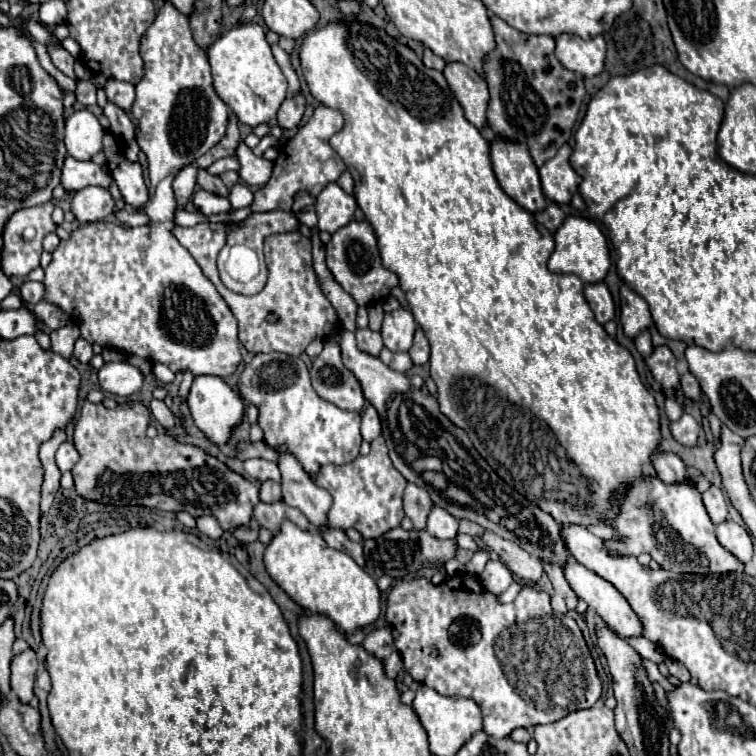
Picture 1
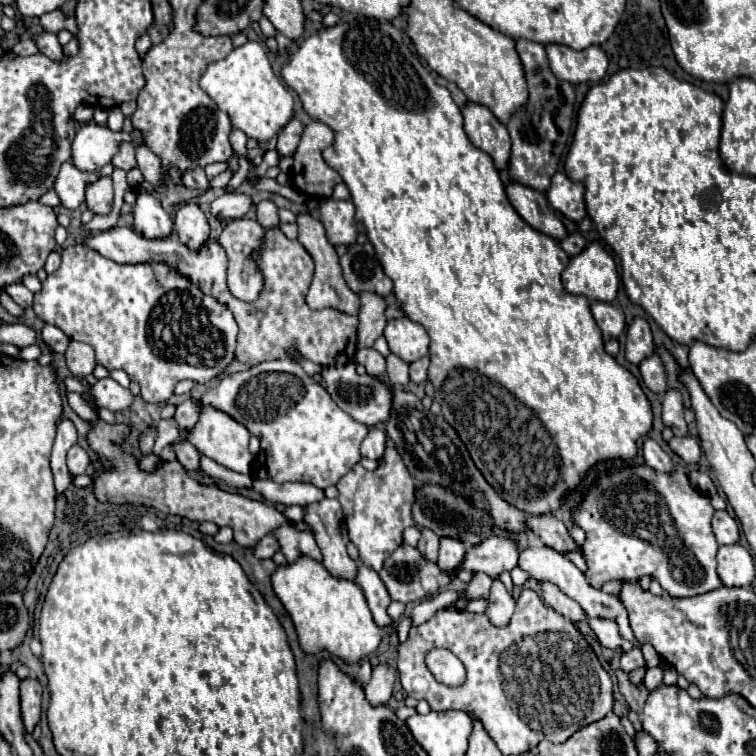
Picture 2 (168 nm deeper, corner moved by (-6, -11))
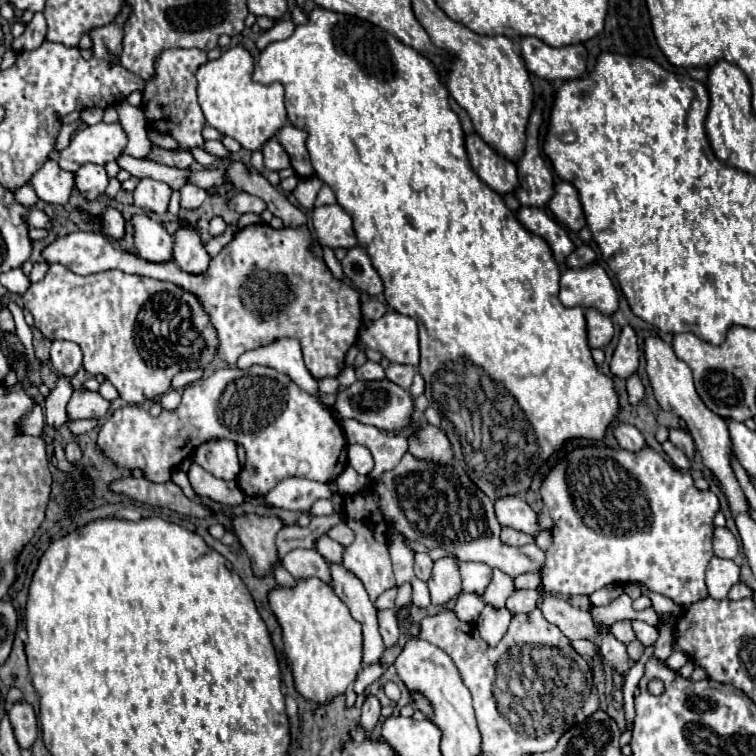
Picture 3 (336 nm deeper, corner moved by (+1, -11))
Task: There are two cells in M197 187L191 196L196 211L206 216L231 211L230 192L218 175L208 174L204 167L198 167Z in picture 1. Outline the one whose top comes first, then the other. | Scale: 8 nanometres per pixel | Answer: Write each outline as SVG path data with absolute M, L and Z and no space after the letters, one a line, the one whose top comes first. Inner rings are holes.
M198 167L197 187L212 194L229 199L230 192L218 175L208 174L204 167Z
M197 188L191 196L191 203L194 204L196 211L202 212L206 216L221 214L231 211L229 199L212 194L204 189Z

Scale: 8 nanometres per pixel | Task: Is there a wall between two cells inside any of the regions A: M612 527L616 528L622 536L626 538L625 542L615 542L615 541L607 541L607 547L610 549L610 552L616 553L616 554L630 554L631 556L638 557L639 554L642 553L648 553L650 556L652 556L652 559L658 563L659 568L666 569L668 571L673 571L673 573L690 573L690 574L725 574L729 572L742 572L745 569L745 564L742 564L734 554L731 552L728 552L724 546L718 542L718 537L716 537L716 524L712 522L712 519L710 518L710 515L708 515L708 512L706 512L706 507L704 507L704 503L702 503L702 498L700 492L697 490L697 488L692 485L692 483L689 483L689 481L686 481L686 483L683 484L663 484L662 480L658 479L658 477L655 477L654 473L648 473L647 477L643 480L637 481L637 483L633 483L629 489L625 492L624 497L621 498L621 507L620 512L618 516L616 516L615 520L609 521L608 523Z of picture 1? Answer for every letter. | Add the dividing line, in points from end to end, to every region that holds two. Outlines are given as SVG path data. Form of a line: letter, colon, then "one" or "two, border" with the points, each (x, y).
A: one

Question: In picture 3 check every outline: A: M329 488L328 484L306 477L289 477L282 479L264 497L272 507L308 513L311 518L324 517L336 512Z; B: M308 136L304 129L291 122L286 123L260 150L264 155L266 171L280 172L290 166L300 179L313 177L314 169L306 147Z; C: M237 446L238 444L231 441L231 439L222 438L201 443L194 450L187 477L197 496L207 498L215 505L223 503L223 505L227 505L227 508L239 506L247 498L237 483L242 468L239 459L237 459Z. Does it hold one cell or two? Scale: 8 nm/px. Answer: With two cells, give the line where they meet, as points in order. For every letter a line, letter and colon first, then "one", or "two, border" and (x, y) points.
A: two, border (330, 498), (319, 498), (310, 507), (308, 512)
B: two, border (275, 136), (274, 138), (287, 153), (290, 165)
C: two, border (192, 462), (196, 462), (218, 478), (236, 480)

